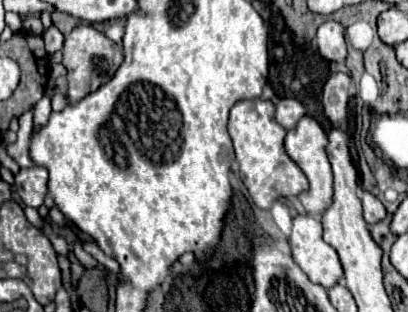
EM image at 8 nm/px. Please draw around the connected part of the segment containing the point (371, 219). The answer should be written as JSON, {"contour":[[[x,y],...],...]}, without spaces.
{"contour":[[[364,191],[364,195],[362,195],[362,205],[364,205],[364,219],[370,225],[378,223],[386,217],[386,207],[382,205],[382,201],[376,195],[368,193],[368,191]]]}

